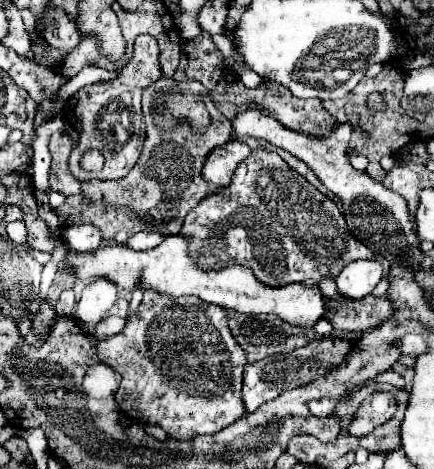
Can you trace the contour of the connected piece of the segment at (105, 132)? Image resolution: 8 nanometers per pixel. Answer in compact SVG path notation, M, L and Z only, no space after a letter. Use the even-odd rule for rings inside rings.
M151 35L135 39L133 59L111 81L99 81L81 87L65 105L63 115L79 131L79 145L69 155L69 171L75 179L119 179L125 177L137 163L145 141L145 117L141 111L141 93L161 77L159 45ZM87 149L97 149L105 157L105 167L99 173L89 173L79 167L79 159Z

